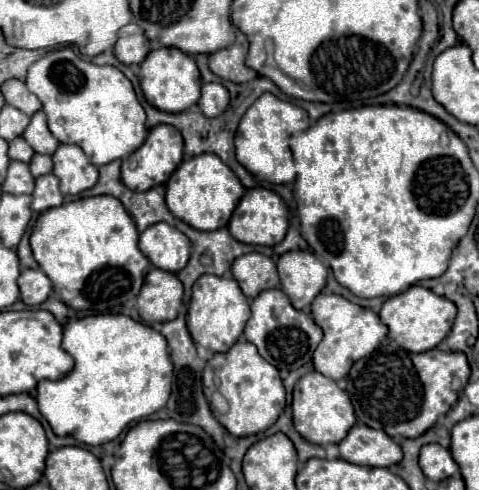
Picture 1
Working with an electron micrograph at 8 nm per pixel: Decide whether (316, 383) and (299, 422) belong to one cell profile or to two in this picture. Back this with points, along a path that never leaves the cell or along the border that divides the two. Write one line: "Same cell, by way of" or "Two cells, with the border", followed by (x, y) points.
Same cell, by way of (309, 378), (306, 389)

